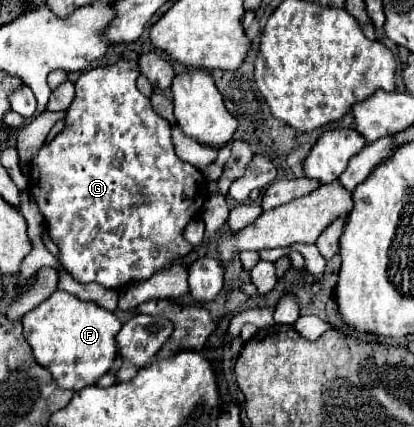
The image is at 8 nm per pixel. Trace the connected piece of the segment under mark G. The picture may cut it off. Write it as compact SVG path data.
M124 58L106 68L82 72L74 84L76 98L68 108L66 126L32 160L28 184L46 218L52 242L60 250L64 268L76 282L96 282L112 290L146 280L178 258L176 254L184 256L192 250L182 238L182 230L202 212L208 190L202 172L174 154L170 122L158 116L150 100L136 88L138 74L138 62Z

